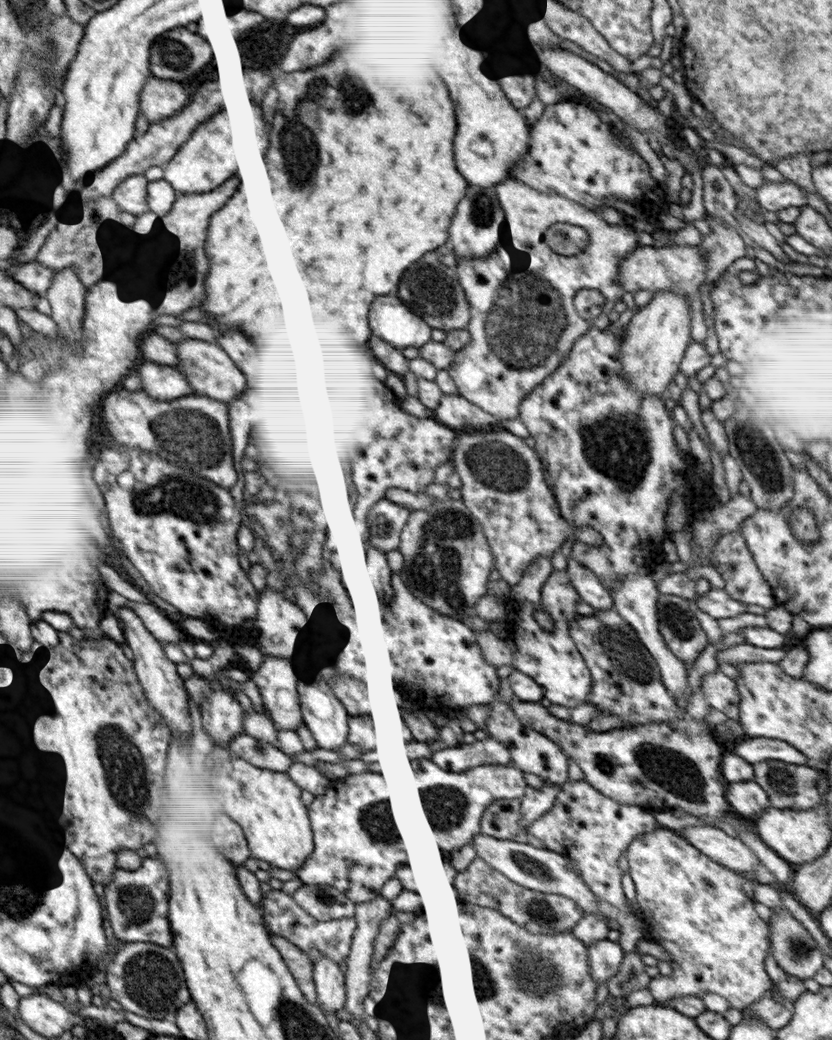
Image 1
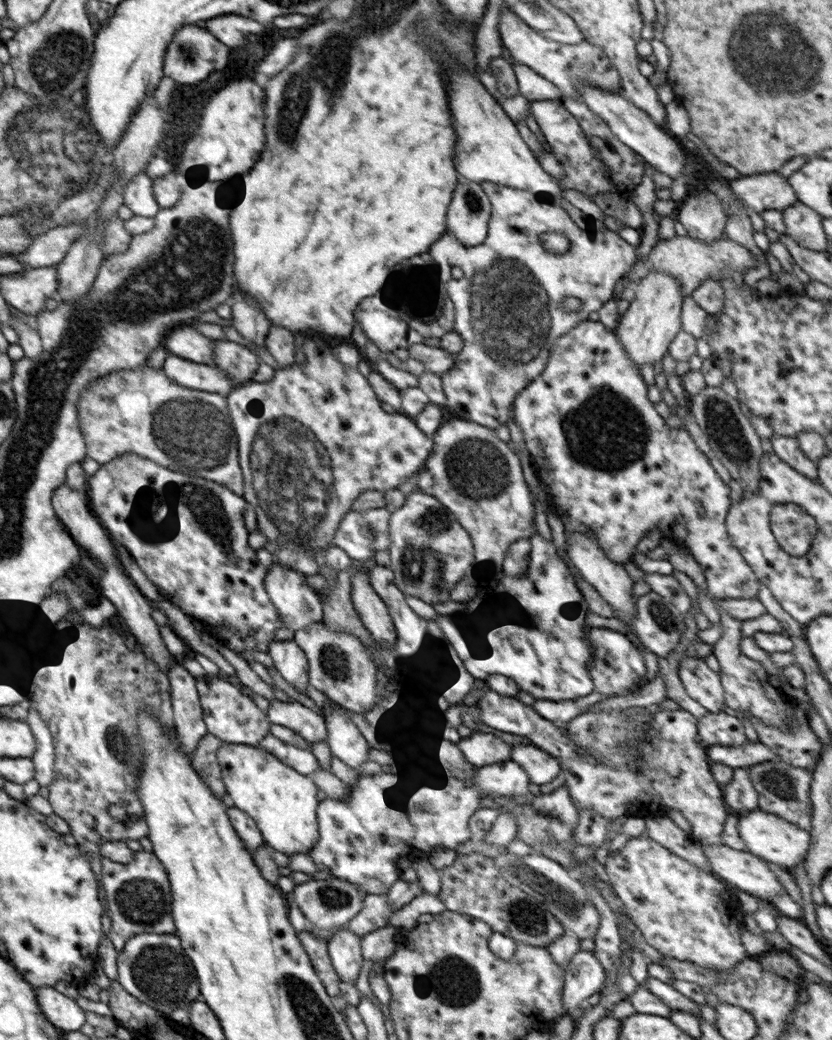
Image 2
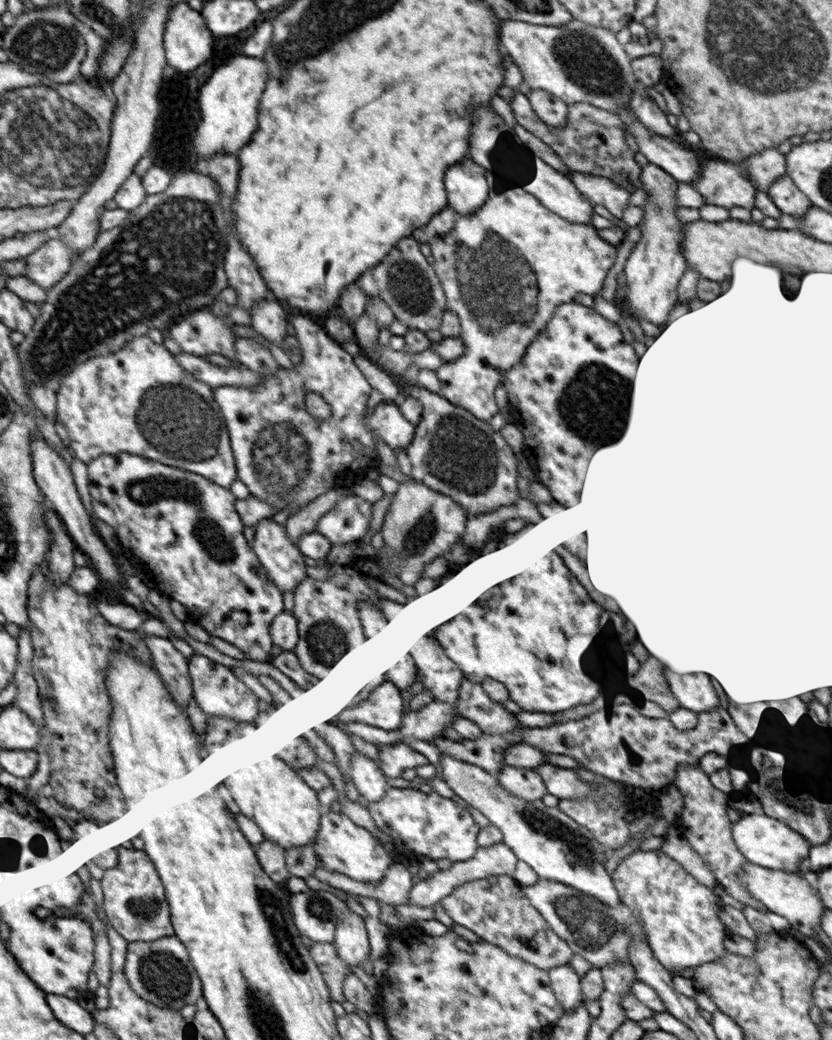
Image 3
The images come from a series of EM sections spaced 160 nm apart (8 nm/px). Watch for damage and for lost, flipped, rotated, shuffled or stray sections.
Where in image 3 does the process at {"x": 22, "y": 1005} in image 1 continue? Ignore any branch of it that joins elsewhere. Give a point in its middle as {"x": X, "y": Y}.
{"x": 78, "y": 1017}

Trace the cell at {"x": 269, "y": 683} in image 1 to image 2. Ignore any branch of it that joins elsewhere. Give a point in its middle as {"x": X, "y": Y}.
{"x": 291, "y": 661}

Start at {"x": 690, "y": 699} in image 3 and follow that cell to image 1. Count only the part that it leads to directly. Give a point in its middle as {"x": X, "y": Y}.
{"x": 720, "y": 691}

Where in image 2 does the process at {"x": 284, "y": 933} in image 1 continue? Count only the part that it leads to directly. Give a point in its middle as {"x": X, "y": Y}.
{"x": 376, "y": 913}

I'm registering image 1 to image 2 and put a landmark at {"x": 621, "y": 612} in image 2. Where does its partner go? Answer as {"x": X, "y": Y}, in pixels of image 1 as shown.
{"x": 628, "y": 610}

